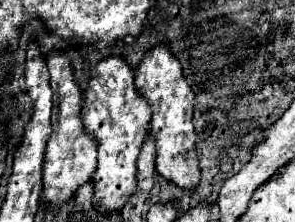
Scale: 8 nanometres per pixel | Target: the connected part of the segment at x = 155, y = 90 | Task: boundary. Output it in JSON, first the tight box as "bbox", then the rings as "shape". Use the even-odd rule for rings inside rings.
{"bbox":[135,45,201,189],"shape":[[[157,45],[151,51],[147,51],[141,65],[137,67],[135,87],[147,99],[153,113],[149,133],[155,137],[155,149],[157,149],[155,171],[181,189],[195,189],[201,179],[199,161],[195,153],[197,137],[191,123],[195,95],[181,73],[181,65],[175,63],[173,59],[175,57],[171,57],[167,45]]]}

